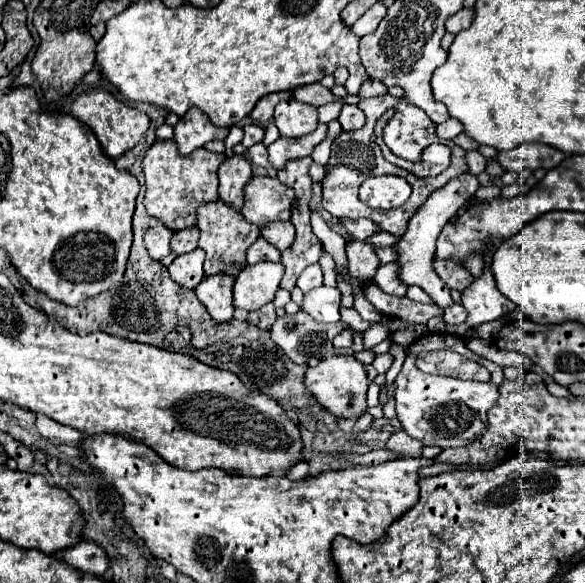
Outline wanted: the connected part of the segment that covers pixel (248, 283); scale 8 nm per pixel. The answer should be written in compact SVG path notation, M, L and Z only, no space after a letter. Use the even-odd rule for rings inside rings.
M256 263L240 271L234 283L234 307L256 311L274 299L284 277L282 263Z

